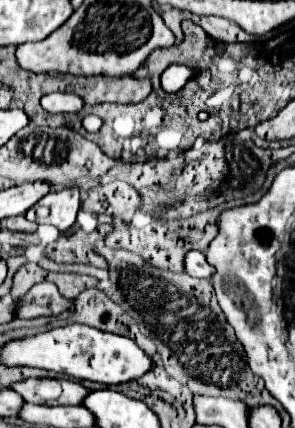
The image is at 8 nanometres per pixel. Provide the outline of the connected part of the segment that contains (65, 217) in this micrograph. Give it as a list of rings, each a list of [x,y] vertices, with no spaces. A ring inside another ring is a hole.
[[[65,188],[65,190],[51,192],[51,194],[43,196],[25,214],[25,218],[29,222],[51,224],[51,226],[57,226],[61,232],[67,232],[75,224],[79,204],[81,204],[79,188]]]

